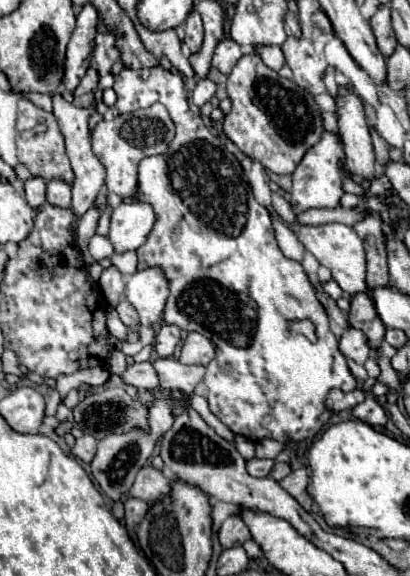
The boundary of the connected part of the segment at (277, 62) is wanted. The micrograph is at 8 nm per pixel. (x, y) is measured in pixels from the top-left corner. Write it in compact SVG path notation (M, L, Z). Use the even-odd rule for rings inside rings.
M264 45L264 47L254 47L258 53L260 53L260 57L262 57L262 61L270 67L270 69L274 69L274 71L280 71L284 65L286 65L286 59L284 59L284 53L282 53L282 49L278 47L278 45Z

